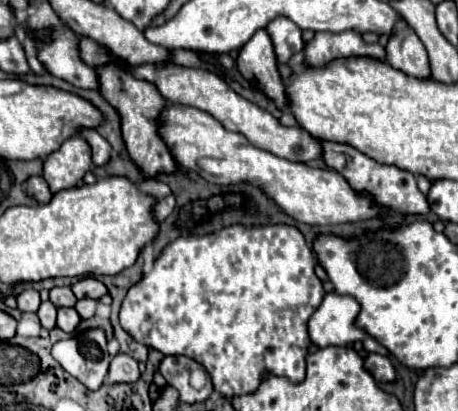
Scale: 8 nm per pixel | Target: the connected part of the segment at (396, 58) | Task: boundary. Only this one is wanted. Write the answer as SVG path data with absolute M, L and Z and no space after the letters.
M400 21L400 25L396 25L396 33L392 33L388 45L386 45L386 61L416 79L428 79L432 75L430 65L428 65L428 51L424 49L422 41L416 37L416 33L412 33L412 29Z

